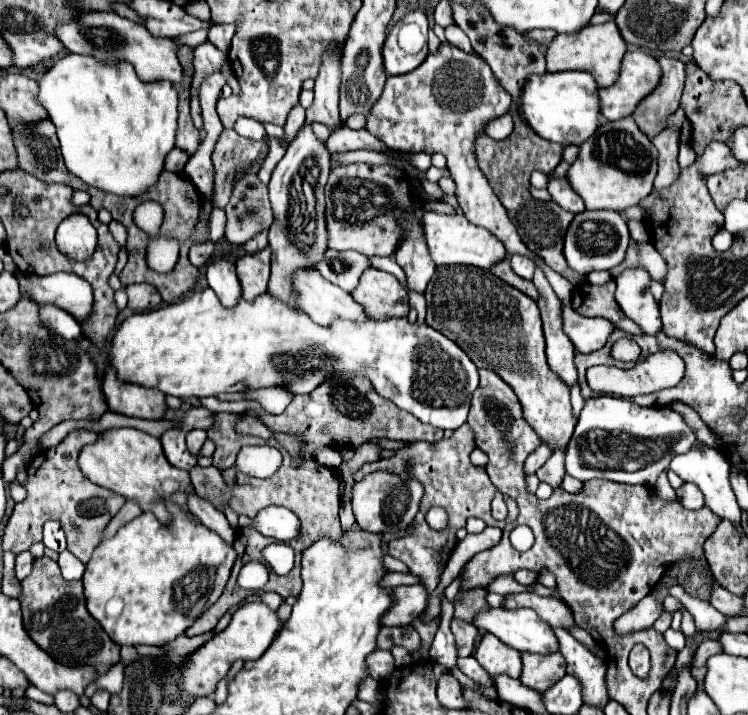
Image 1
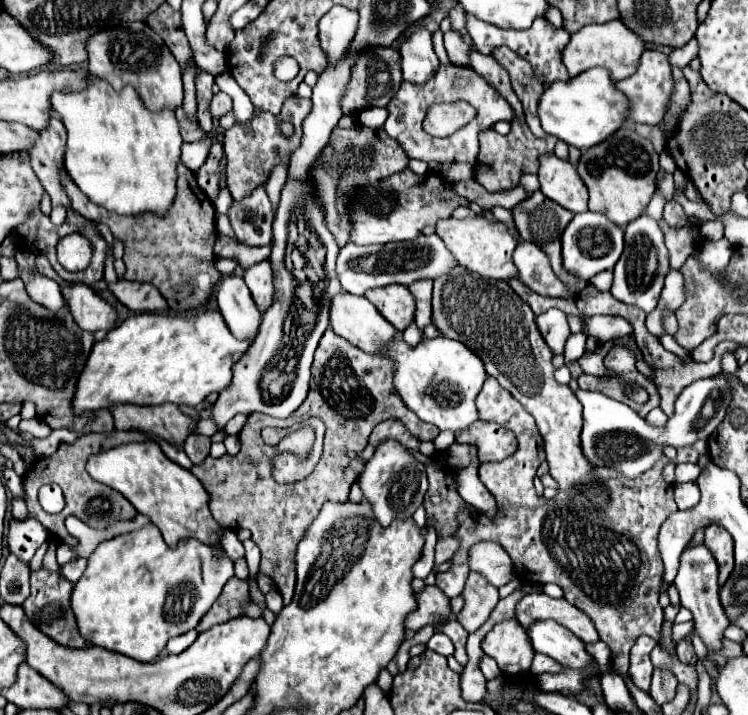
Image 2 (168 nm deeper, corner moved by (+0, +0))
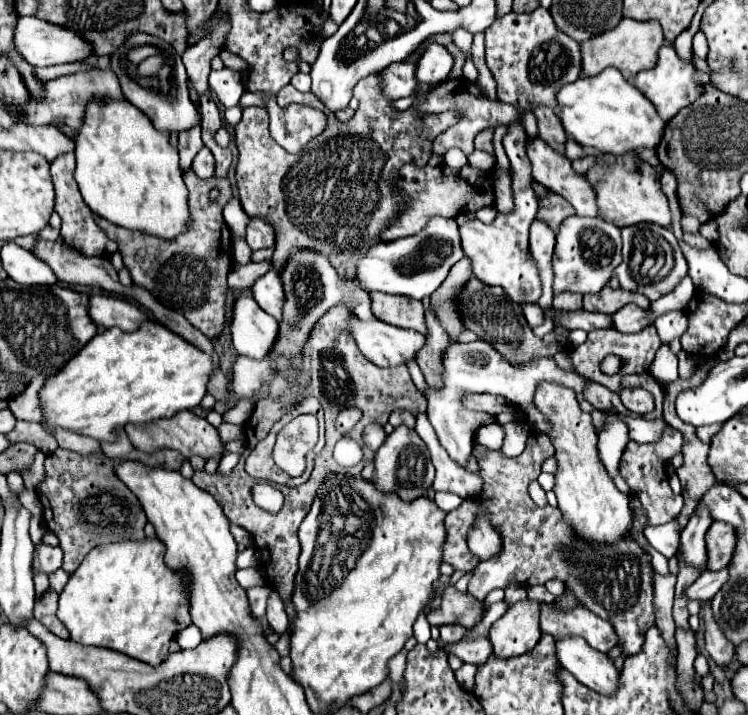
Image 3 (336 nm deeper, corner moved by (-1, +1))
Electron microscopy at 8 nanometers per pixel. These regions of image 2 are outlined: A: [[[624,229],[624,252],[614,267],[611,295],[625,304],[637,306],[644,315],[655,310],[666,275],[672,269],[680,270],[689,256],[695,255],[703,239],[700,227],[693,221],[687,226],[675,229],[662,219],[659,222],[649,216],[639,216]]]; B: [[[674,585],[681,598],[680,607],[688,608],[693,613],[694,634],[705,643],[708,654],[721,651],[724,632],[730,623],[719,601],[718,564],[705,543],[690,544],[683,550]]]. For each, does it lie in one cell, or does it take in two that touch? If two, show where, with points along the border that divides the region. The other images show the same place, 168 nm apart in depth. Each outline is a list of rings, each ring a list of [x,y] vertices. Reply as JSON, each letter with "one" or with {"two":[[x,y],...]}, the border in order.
{"A":{"two":[[658,222],[663,232],[664,244],[667,248],[669,264],[672,268]]},"B":"one"}

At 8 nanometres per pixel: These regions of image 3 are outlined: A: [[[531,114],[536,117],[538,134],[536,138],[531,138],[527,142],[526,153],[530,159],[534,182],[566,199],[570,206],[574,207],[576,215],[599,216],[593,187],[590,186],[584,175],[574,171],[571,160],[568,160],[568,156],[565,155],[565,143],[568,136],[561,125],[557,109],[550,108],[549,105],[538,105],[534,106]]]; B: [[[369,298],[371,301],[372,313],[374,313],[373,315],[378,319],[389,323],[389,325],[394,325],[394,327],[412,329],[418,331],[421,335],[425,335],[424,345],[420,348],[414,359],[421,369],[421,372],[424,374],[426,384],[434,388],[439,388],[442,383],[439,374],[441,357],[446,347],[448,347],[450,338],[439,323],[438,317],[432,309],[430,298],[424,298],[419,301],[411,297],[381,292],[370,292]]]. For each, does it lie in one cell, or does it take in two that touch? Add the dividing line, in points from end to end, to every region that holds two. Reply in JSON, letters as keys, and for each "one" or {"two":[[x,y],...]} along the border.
{"A":{"two":[[537,136],[547,142],[558,153],[564,154]]},"B":{"two":[[421,301],[424,308],[425,335]]}}

